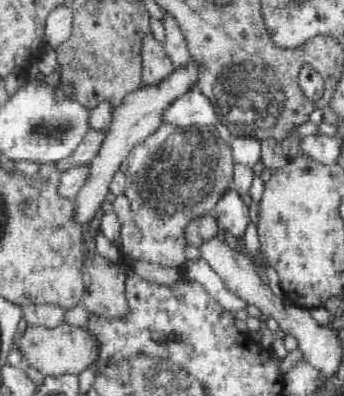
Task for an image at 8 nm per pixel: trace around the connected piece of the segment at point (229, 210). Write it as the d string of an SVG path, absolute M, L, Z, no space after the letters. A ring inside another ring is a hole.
M233 186L226 189L216 202L215 215L230 238L242 238L250 223L249 208Z

